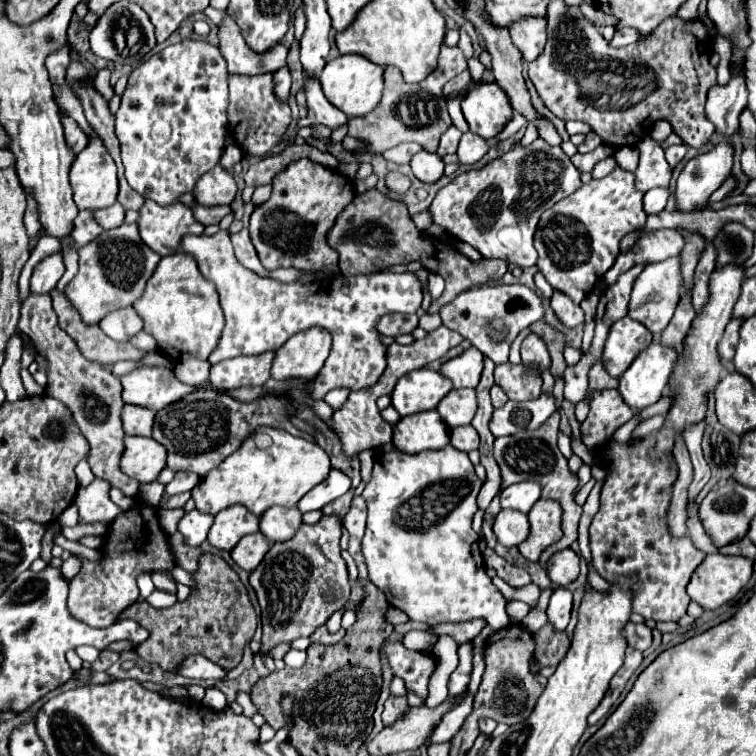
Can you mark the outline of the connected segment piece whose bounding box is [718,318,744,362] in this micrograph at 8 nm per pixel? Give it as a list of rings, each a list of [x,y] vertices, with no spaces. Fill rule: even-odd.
[[[732,318],[724,330],[724,336],[722,336],[722,342],[718,346],[718,352],[720,352],[720,358],[724,362],[732,360],[734,358],[734,350],[736,350],[736,344],[738,344],[738,330],[742,326],[744,318]]]

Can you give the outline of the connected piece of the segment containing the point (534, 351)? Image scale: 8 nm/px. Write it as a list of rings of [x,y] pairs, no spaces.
[[[528,334],[528,336],[522,340],[520,354],[522,354],[522,362],[524,362],[526,366],[528,366],[528,364],[538,364],[540,370],[544,370],[544,368],[550,366],[550,354],[548,354],[544,342],[542,342],[536,334]]]

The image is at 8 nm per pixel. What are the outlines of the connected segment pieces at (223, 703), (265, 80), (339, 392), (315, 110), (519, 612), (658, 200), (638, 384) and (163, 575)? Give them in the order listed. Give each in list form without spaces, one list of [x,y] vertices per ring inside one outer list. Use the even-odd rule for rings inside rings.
[[[211,687],[207,689],[207,694],[203,698],[201,704],[212,710],[220,711],[227,706],[227,699],[217,688]]]
[[[274,72],[264,76],[228,76],[230,96],[228,96],[228,130],[234,142],[242,150],[242,158],[264,158],[270,154],[284,138],[288,126],[292,124],[292,112],[286,100],[274,94]]]
[[[336,388],[336,390],[328,392],[328,396],[326,396],[324,400],[330,404],[330,408],[332,408],[332,410],[340,410],[340,408],[344,406],[344,402],[346,402],[348,394],[350,394],[350,390],[346,390],[346,388]]]
[[[304,76],[304,92],[306,92],[306,102],[308,102],[308,115],[298,121],[297,127],[287,141],[287,146],[294,143],[295,137],[302,127],[310,126],[310,124],[322,124],[322,126],[328,126],[330,130],[334,130],[340,124],[348,122],[346,114],[340,112],[338,108],[334,108],[326,100],[318,76]]]
[[[512,602],[512,604],[508,604],[508,608],[506,608],[506,612],[508,612],[508,616],[514,616],[514,618],[518,618],[518,620],[522,620],[528,612],[532,610],[532,606],[530,604],[526,604],[526,602]]]
[[[652,188],[644,194],[644,212],[646,214],[658,214],[664,210],[666,200],[670,196],[668,188]]]
[[[652,342],[644,352],[640,352],[640,356],[636,356],[630,368],[622,374],[618,384],[622,400],[634,410],[642,410],[658,402],[668,384],[668,376],[672,372],[674,362],[674,348],[666,348],[658,342]]]
[[[154,572],[152,574],[152,580],[154,580],[154,586],[160,588],[160,590],[166,590],[166,592],[176,592],[176,582],[168,576],[168,572]]]

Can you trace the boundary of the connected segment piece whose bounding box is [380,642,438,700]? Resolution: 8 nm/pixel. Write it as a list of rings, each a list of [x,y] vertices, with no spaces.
[[[384,642],[382,656],[386,656],[394,676],[400,676],[408,692],[414,692],[420,698],[428,698],[428,682],[434,674],[438,660],[428,652],[408,650],[402,642]]]

